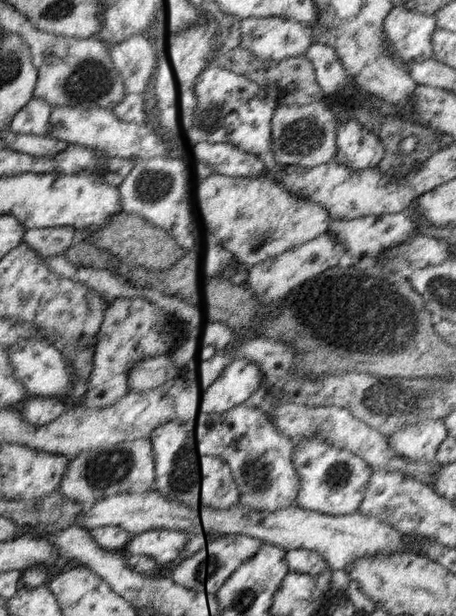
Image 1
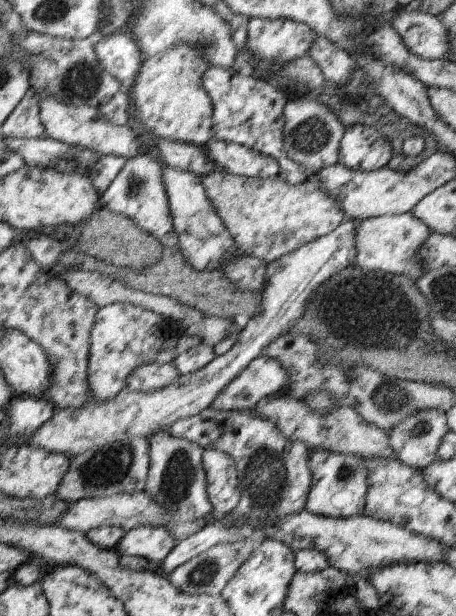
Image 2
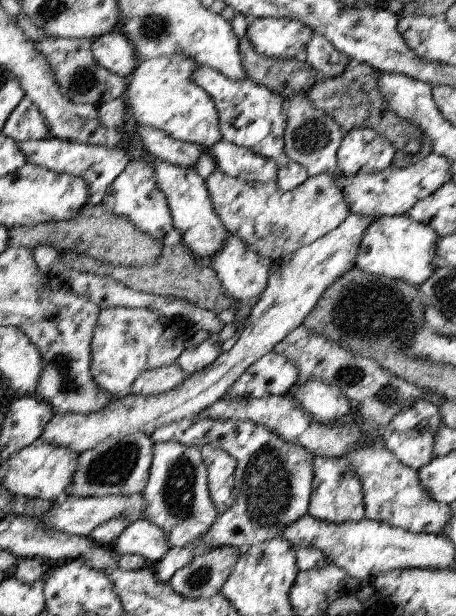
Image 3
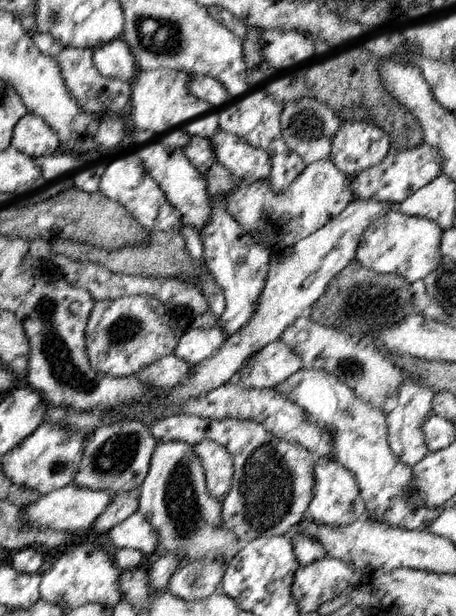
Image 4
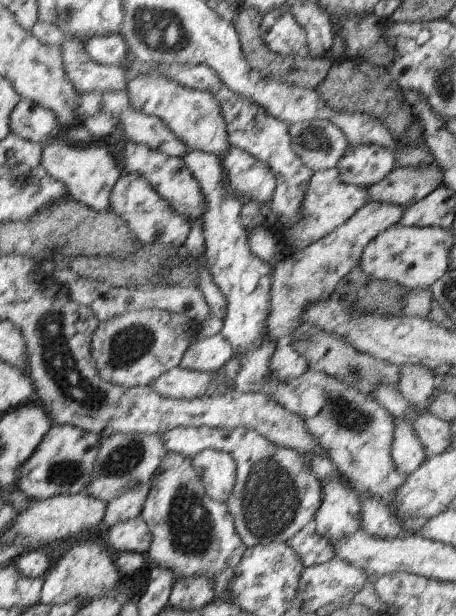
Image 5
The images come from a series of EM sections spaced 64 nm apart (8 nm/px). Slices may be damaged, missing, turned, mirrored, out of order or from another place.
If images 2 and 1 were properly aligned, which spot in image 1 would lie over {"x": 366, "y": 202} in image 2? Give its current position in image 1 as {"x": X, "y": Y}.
{"x": 360, "y": 202}

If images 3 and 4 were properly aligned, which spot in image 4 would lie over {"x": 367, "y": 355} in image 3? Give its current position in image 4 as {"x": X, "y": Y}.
{"x": 364, "y": 349}

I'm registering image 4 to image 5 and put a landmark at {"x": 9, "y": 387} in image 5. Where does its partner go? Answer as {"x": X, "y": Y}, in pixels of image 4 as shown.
{"x": 3, "y": 374}

